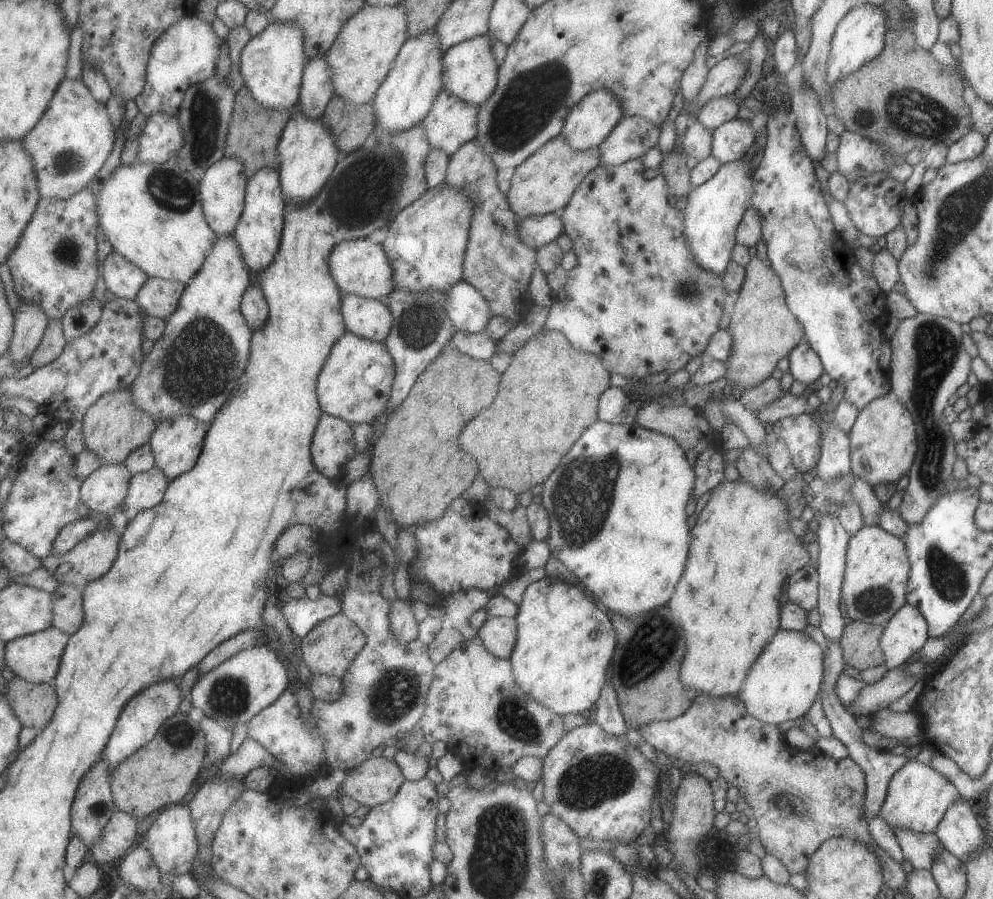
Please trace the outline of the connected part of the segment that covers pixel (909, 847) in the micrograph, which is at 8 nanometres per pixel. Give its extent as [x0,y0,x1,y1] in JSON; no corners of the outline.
[895,830,944,870]

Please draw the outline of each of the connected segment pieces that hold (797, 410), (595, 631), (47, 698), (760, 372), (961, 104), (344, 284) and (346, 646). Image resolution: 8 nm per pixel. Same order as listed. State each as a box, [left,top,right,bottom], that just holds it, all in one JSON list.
[[754,393,809,429],[511,576,616,716],[7,675,58,730],[725,255,806,394],[832,27,974,156],[330,238,397,300],[301,613,369,679]]

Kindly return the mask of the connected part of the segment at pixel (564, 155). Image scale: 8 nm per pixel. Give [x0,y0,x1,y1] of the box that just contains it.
[509,134,602,219]

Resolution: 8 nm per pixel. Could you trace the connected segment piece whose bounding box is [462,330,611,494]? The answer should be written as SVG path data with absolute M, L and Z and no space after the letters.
M560 330L545 331L531 338L513 355L512 362L514 364L504 374L498 402L470 422L466 434L462 434L462 446L478 458L480 475L489 486L510 488L524 494L540 483L545 485L562 464L564 456L576 446L582 433L598 420L600 400L610 386L611 372L604 368L598 355L578 350L570 337Z

